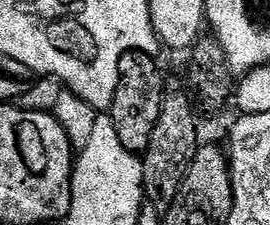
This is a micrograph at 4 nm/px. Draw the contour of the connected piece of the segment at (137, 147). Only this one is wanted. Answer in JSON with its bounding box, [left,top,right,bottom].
[108,51,164,155]

